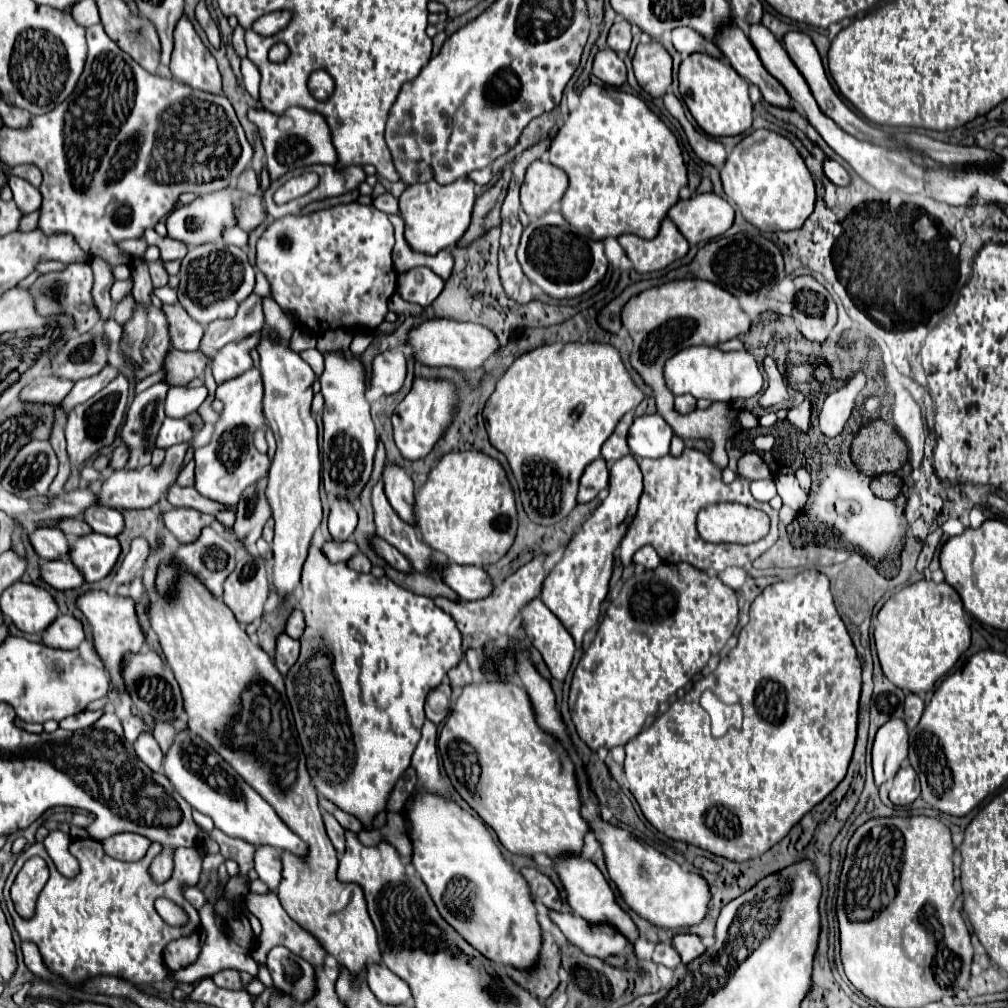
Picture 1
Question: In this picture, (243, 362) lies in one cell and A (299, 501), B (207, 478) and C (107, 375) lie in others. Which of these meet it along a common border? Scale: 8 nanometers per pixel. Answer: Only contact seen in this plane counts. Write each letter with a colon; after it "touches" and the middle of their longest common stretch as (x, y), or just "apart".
A: touches (257, 340)
B: touches (235, 377)
C: apart

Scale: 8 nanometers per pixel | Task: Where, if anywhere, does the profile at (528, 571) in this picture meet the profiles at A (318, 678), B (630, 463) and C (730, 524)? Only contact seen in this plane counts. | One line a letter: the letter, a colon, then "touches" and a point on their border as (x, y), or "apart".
A: touches (458, 631)
B: touches (542, 584)
C: apart

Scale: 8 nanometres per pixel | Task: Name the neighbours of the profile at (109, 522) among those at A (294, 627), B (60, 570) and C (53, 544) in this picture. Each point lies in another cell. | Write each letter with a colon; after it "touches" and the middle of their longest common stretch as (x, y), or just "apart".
A: apart
B: apart
C: apart

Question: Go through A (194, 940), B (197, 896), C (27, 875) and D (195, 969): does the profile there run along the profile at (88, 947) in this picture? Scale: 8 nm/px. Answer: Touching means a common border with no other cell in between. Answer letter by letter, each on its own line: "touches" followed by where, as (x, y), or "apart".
A: touches (174, 940)
B: touches (188, 899)
C: touches (38, 894)
D: touches (200, 920)

